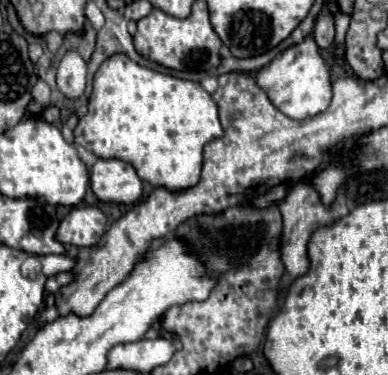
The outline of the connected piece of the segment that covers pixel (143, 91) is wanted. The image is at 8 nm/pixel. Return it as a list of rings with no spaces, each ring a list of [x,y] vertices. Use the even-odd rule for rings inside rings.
[[[116,53],[108,57],[94,75],[94,87],[88,99],[88,111],[78,119],[74,127],[74,143],[92,151],[102,159],[122,159],[138,171],[138,177],[170,191],[194,187],[200,179],[204,145],[216,137],[222,137],[222,125],[218,121],[218,107],[212,95],[206,93],[200,83],[164,75],[134,63],[128,55]]]

